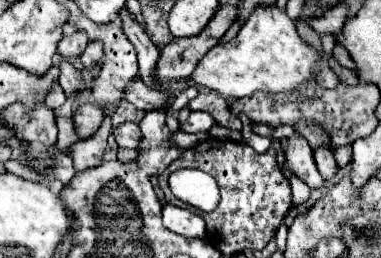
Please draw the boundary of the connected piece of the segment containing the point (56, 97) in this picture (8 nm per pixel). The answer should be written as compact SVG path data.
M54 82L54 88L52 88L52 90L48 92L48 96L46 96L46 104L48 104L48 106L62 106L64 100L66 100L64 90L60 88L58 82Z

